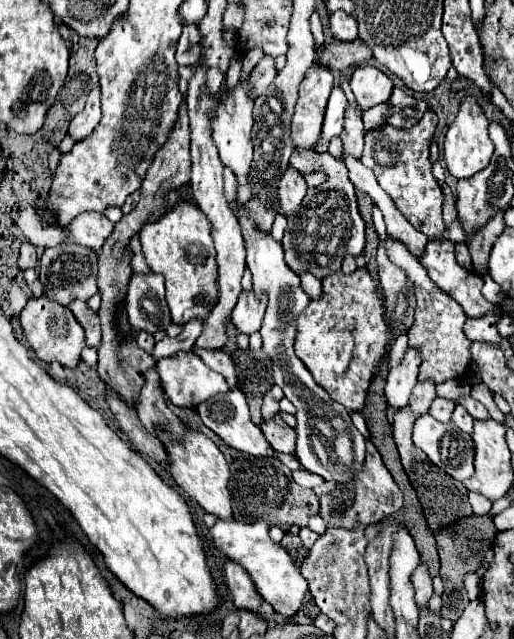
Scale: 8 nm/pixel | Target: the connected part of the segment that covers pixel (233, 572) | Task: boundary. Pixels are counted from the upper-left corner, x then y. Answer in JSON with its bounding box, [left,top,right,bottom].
[225,561,275,621]

